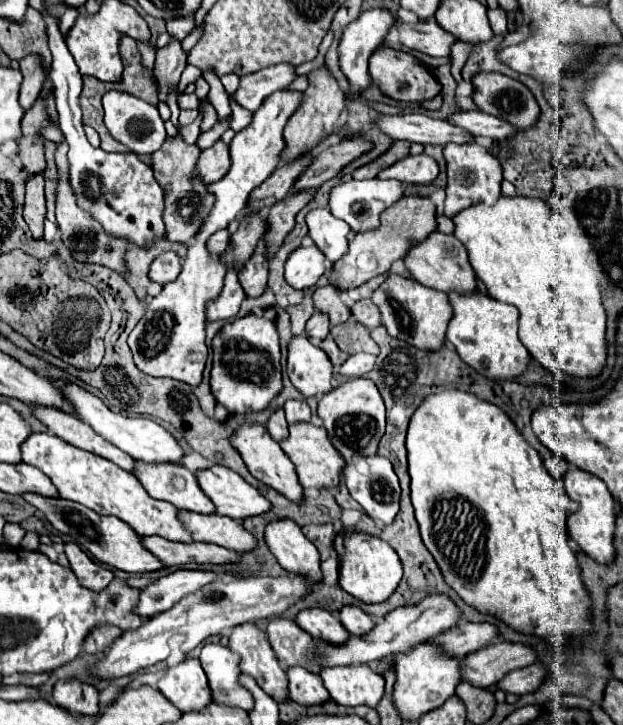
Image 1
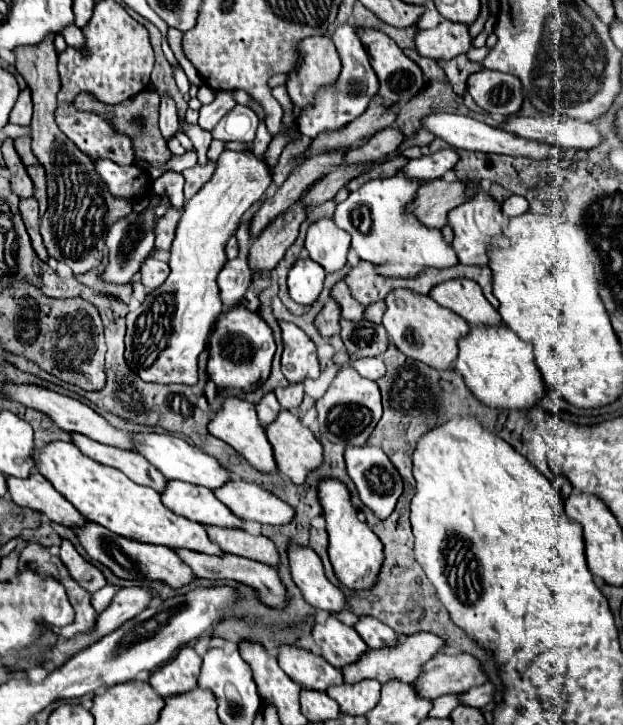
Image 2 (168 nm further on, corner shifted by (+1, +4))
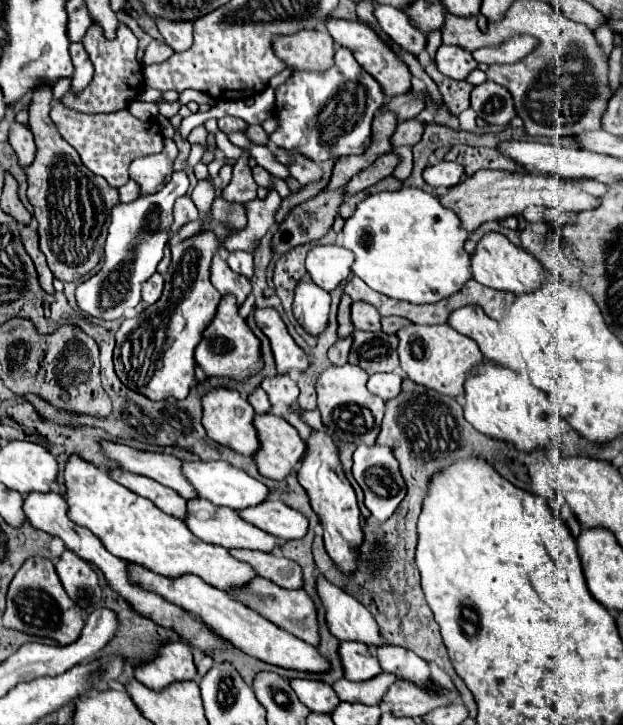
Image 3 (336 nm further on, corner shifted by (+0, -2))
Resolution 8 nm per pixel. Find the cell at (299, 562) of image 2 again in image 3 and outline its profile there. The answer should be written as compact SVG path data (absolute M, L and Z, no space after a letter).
M322 574L316 578L316 592L326 610L326 624L338 640L356 640L370 646L384 642L372 614L350 594L330 584Z

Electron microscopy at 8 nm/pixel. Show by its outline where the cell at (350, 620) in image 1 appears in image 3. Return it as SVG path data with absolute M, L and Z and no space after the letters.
M382 644L382 646L374 648L374 654L384 672L392 672L398 678L408 678L408 680L412 680L416 684L424 684L424 686L428 686L432 682L426 662L408 648L394 646L394 644Z

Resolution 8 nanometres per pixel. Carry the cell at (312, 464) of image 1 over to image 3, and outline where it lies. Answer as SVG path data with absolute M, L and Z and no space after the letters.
M274 414L254 416L254 428L260 440L260 450L254 456L258 472L270 480L284 480L302 460L306 442L292 424Z

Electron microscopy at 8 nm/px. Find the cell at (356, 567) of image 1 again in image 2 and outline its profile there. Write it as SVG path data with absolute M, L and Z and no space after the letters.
M323 478L317 484L319 492L319 504L323 508L323 516L327 522L327 534L329 534L329 560L333 564L335 576L349 588L361 590L375 584L375 578L379 576L381 564L383 564L383 544L373 534L373 530L367 526L367 522L357 520L357 510L351 502L349 488L337 480L337 478Z

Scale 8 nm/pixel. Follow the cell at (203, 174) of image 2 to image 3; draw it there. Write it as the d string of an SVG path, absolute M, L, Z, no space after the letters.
M186 194L186 196L180 196L174 204L174 224L172 224L170 234L174 234L184 222L190 222L190 220L198 220L198 208L194 200Z

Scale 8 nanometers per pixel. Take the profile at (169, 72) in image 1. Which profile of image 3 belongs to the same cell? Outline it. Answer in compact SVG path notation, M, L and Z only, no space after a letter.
M164 138L164 148L158 154L138 158L130 164L130 178L142 188L142 194L158 192L172 176L172 166L178 156L178 148L172 138Z

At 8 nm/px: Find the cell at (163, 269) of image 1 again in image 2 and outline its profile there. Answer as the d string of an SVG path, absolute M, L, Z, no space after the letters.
M147 258L143 262L143 266L141 266L141 284L147 290L155 290L157 286L161 286L167 276L169 276L167 262L159 262L155 258Z

